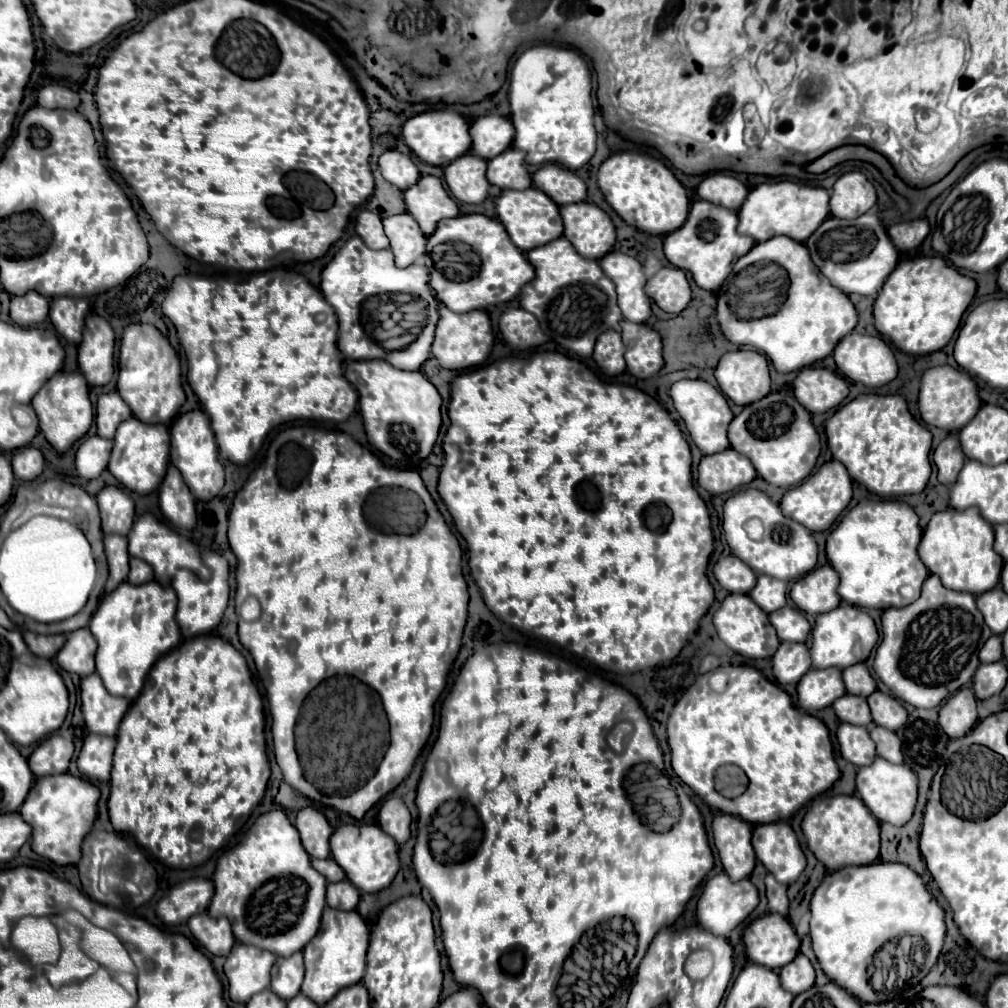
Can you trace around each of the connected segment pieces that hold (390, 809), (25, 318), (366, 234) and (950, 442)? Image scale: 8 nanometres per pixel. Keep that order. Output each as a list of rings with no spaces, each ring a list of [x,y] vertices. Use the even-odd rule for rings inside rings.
[[[397,797],[387,799],[379,809],[379,825],[399,845],[409,841],[409,837],[411,837],[411,813],[409,813],[407,805]]]
[[[41,293],[11,297],[11,305],[9,305],[11,319],[23,327],[31,327],[47,321],[47,309],[49,309],[49,299],[43,297]]]
[[[361,211],[357,217],[357,235],[365,241],[369,249],[387,249],[389,241],[383,233],[383,223],[379,213],[373,211]]]
[[[949,435],[947,439],[943,439],[939,443],[939,447],[935,449],[933,461],[939,471],[939,483],[943,483],[947,487],[953,485],[957,481],[959,469],[963,469],[963,461],[965,461],[965,453],[959,445],[957,435]]]

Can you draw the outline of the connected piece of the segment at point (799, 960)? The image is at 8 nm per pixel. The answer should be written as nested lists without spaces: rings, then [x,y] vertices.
[[[799,953],[795,961],[791,961],[779,971],[779,979],[783,989],[787,989],[793,995],[799,995],[803,993],[803,989],[809,989],[811,985],[815,985],[815,969],[811,961],[803,953]]]

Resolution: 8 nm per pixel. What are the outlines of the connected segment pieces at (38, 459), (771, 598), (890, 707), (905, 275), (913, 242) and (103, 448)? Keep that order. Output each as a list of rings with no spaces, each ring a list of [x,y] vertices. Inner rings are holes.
[[[23,447],[23,449],[15,451],[15,455],[11,459],[11,465],[13,465],[13,471],[15,471],[17,479],[21,479],[21,481],[35,481],[43,473],[45,459],[43,459],[39,449]]]
[[[759,575],[755,589],[749,593],[749,597],[765,611],[773,613],[775,609],[783,609],[787,605],[787,583],[775,577]]]
[[[875,691],[867,699],[867,703],[869,703],[869,709],[871,709],[875,725],[891,729],[891,731],[897,731],[899,727],[905,725],[907,711],[905,711],[905,707],[895,697],[885,695],[881,691]]]
[[[915,257],[905,259],[897,265],[897,269],[891,273],[891,277],[885,281],[883,289],[879,291],[875,303],[873,303],[873,319],[875,327],[881,335],[889,337],[895,347],[909,355],[929,355],[939,349],[943,349],[959,329],[961,317],[971,305],[975,297],[977,285],[971,277],[961,275],[955,267],[947,265],[941,257]]]
[[[913,219],[913,221],[905,221],[889,227],[889,237],[899,251],[917,249],[927,235],[929,235],[927,219]]]
[[[99,435],[81,439],[81,445],[79,445],[77,457],[75,457],[77,473],[89,481],[97,479],[107,469],[111,449],[113,449],[113,441],[103,439]]]

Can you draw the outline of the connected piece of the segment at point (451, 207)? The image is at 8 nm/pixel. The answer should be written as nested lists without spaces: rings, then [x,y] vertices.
[[[421,177],[411,189],[405,191],[407,211],[415,217],[423,235],[429,237],[441,219],[457,217],[459,209],[455,201],[443,189],[443,183],[437,177]]]

